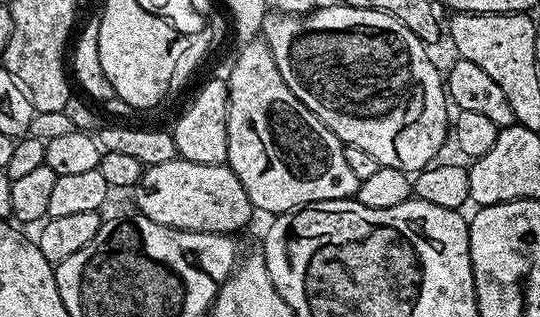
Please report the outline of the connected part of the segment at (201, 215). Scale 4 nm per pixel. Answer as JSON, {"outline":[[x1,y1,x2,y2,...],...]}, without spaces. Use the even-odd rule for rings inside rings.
{"outline":[[176,159,169,163,157,163,146,166,139,180,134,186,134,208,144,213,153,223,168,225,174,229,188,229,194,233,226,233,238,234,238,229,243,229,251,221,253,206,249,195,245,195,245,187,241,187,241,179,231,170,231,166,202,165,201,163,189,163,182,159]]}

